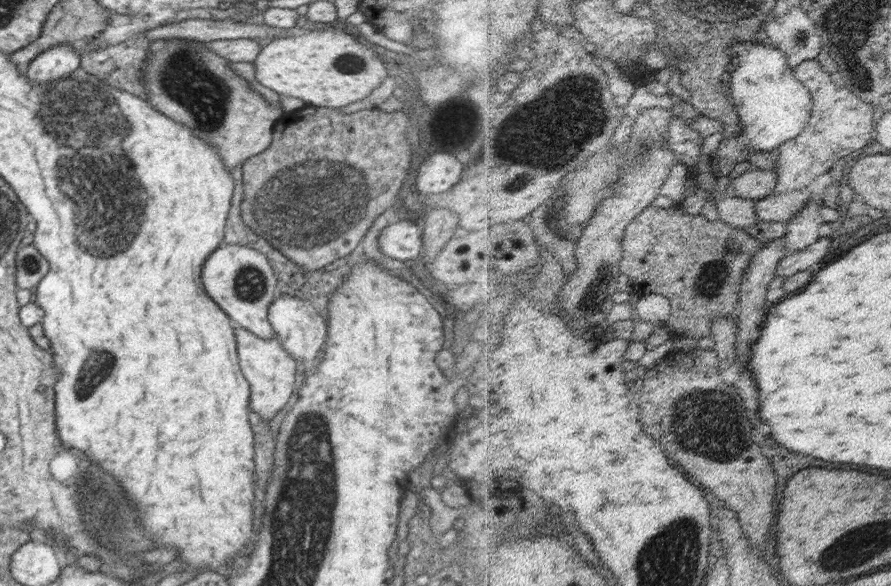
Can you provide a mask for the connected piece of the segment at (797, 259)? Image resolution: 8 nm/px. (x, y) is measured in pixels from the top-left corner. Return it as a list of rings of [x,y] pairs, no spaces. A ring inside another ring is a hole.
[[[827,230],[820,239],[820,242],[787,255],[780,263],[777,276],[784,276],[788,279],[795,274],[808,270],[808,268],[812,268],[812,266],[816,266],[816,264],[818,264],[820,260],[824,260],[824,256],[830,252],[830,246],[832,246],[832,240],[828,237]]]

